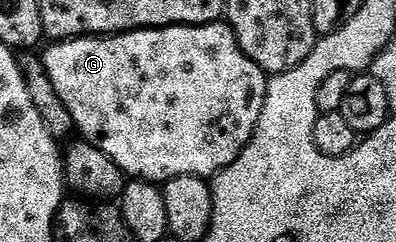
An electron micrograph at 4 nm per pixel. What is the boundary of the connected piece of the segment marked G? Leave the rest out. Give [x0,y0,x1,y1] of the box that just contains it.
[43,21,269,184]

